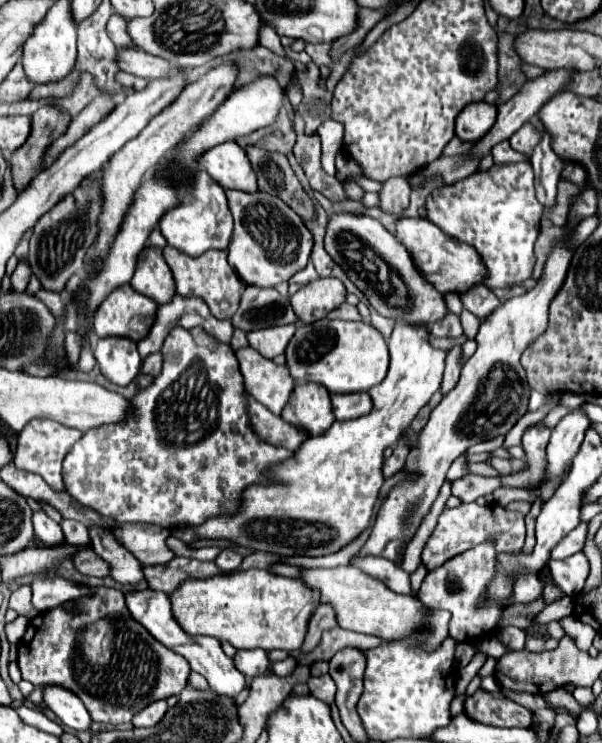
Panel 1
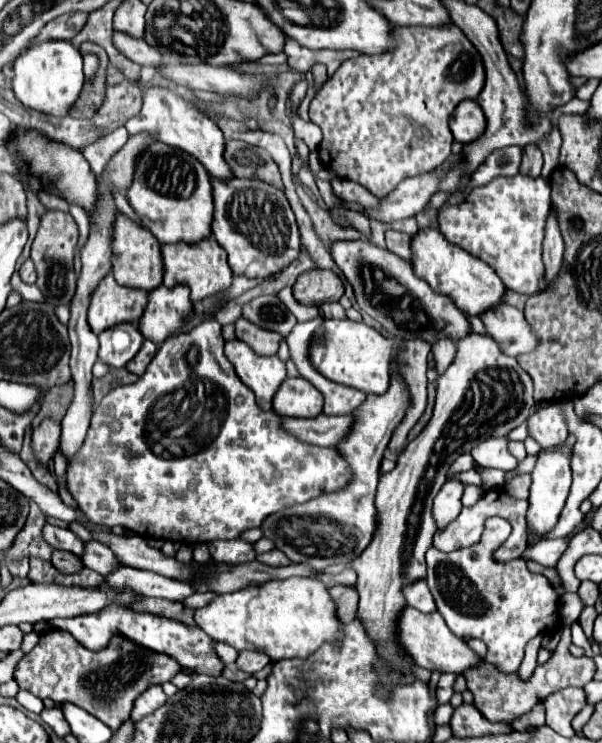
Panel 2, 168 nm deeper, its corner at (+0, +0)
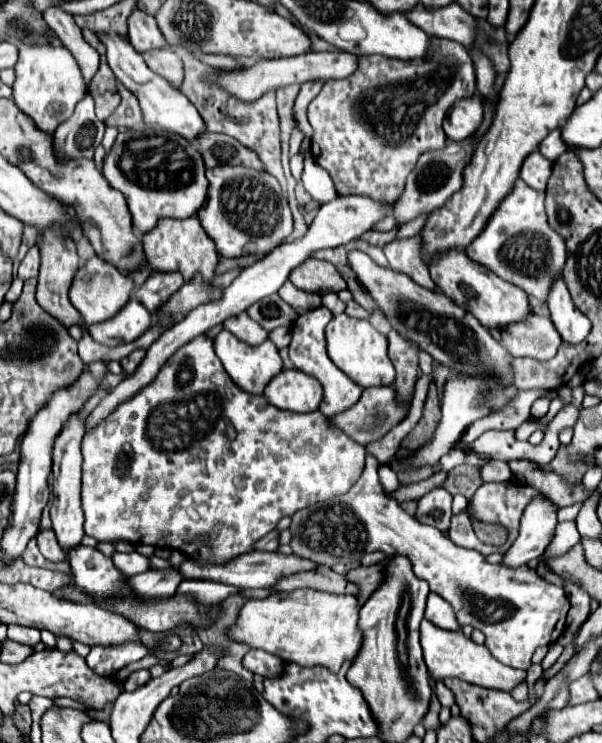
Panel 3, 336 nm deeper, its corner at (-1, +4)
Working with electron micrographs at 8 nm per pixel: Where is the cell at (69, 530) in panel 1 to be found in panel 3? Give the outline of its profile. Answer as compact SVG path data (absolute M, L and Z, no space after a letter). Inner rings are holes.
M115 551L111 555L111 559L113 559L113 565L119 567L119 571L123 575L137 575L137 573L143 573L143 571L149 569L149 559L139 555L137 551L133 551L133 553Z

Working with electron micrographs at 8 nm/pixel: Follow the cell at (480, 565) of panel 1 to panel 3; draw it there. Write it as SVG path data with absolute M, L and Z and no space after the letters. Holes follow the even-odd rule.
M369 453L365 461L363 475L351 491L337 501L315 503L291 515L289 545L293 553L327 567L335 563L355 565L363 555L373 551L383 551L387 557L397 553L407 555L415 575L425 579L429 589L453 607L457 623L483 631L485 647L497 661L515 669L529 669L533 651L541 645L555 643L565 629L565 617L571 605L563 587L547 583L529 565L493 565L487 563L479 551L457 547L447 535L403 511L403 507L383 491L377 475L379 461Z

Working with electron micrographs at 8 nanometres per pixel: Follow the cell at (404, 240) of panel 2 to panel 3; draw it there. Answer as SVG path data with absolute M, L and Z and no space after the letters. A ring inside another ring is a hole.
M413 235L405 239L393 239L383 247L385 257L389 259L389 267L395 271L403 271L411 275L421 287L437 291L435 283L429 277L427 263L423 259L423 237Z

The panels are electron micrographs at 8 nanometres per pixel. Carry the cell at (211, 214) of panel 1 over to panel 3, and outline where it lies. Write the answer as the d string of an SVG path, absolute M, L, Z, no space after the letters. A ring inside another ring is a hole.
M121 131L111 153L105 157L103 175L111 187L123 193L133 215L133 225L141 235L155 229L159 219L197 215L209 189L203 157L197 147L187 143L187 139L179 139L179 135L167 135L167 131Z

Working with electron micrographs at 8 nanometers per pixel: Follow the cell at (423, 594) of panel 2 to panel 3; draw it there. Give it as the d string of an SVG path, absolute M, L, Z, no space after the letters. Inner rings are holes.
M429 593L429 597L427 597L425 617L441 629L449 629L449 631L459 631L461 629L457 619L455 619L455 613L451 611L451 605L447 605L447 601L441 599L435 593Z

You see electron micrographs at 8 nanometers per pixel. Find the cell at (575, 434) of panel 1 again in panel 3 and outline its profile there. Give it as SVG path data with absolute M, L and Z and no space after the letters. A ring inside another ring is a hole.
M537 493L523 511L519 537L505 553L503 563L509 567L517 567L539 557L553 539L555 527L557 505L545 493Z

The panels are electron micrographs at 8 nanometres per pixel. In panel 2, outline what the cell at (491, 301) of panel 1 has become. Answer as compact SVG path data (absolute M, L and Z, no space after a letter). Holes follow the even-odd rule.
M502 303L494 311L486 311L482 321L488 329L488 335L494 337L504 355L518 357L538 347L538 335L534 335L530 323L526 323L524 311L508 303Z

